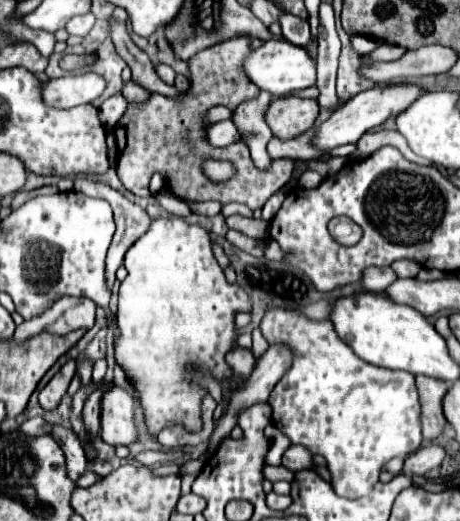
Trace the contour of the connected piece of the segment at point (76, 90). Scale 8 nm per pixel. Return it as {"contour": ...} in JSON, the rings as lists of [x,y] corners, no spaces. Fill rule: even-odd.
{"contour":[[[89,71],[81,75],[51,77],[47,83],[41,83],[43,103],[55,109],[71,109],[77,105],[93,103],[105,89],[101,75]]]}

